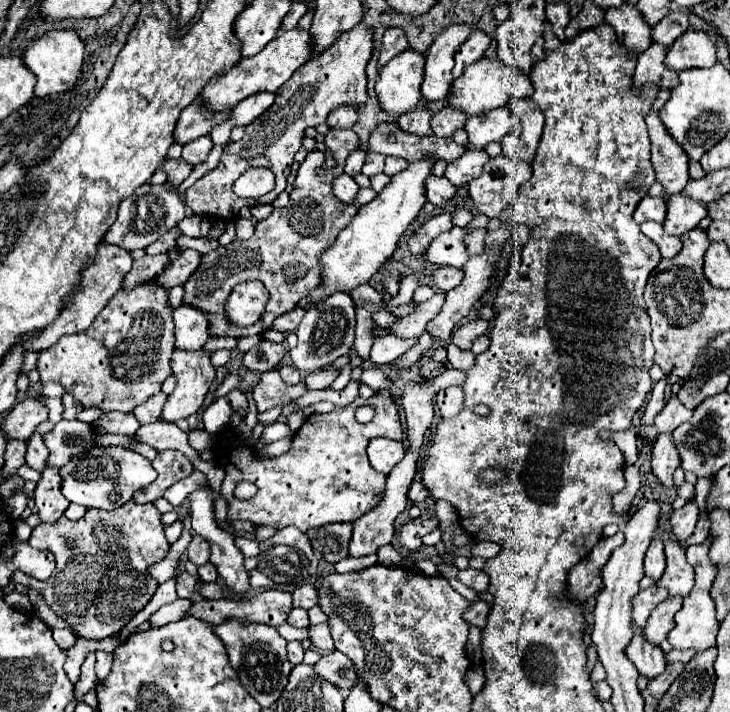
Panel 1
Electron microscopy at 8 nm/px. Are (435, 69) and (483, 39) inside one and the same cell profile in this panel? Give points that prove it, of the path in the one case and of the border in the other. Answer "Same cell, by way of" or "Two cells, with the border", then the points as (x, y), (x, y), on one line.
Two cells, with the border (455, 80), (452, 75), (452, 69), (455, 65), (456, 49), (468, 39), (473, 28)

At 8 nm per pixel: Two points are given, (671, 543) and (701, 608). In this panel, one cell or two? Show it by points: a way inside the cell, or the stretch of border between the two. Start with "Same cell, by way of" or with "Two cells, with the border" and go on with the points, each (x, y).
Two cells, with the border (683, 598), (690, 594), (695, 583), (695, 571), (686, 559), (686, 547)

